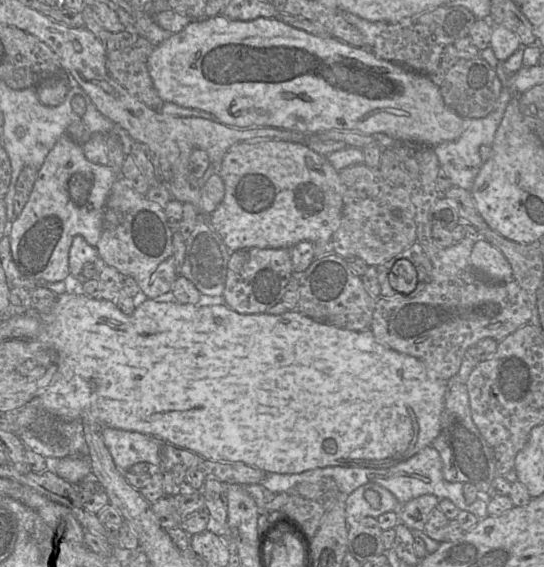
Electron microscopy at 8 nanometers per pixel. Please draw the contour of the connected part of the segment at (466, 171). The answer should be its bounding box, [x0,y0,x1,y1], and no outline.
[433,87,515,190]

